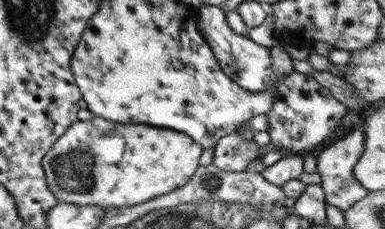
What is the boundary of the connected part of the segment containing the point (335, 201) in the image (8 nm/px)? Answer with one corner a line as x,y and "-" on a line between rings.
361,128
353,129
335,141
328,141
320,148
314,151
317,169
316,173
321,178
320,187
324,193
324,201
327,205
337,208
339,211
347,211
353,203
363,199
366,195
366,189
359,185
353,177
353,167
361,156
364,147
364,135

